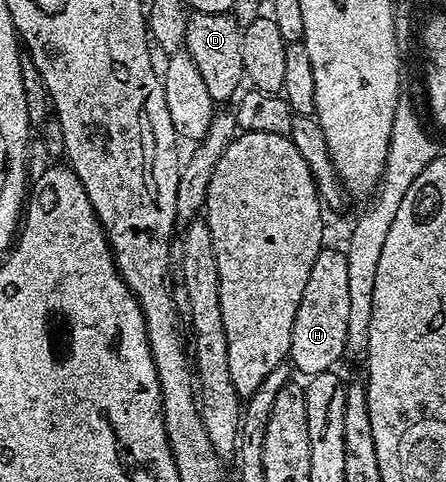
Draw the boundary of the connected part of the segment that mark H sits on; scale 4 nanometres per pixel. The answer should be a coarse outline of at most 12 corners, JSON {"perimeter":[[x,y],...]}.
{"perimeter":[[344,250],[314,259],[288,358],[304,376],[345,357]]}

